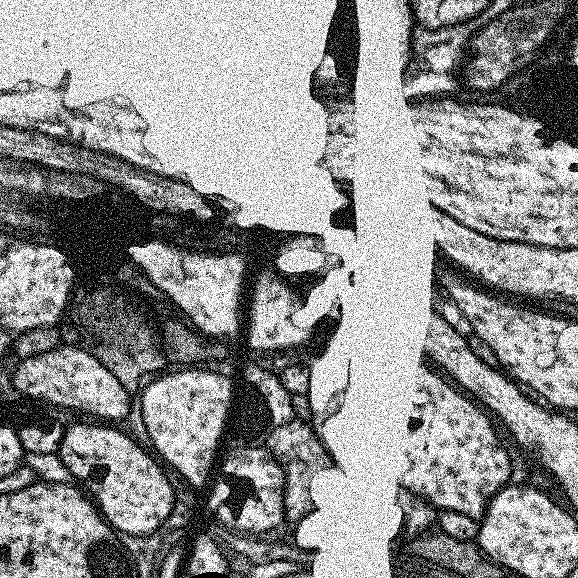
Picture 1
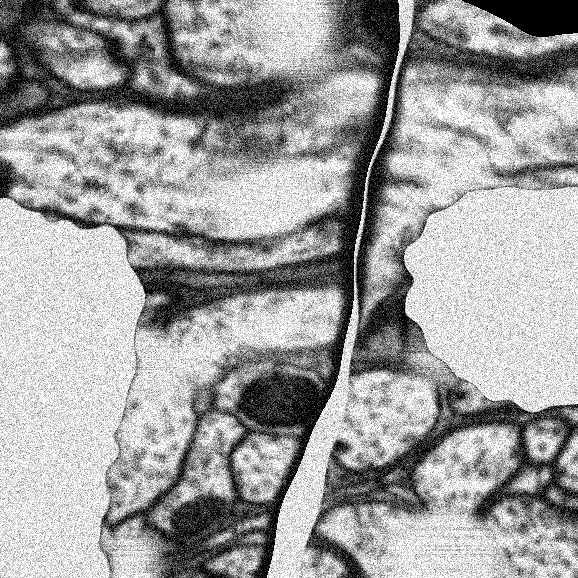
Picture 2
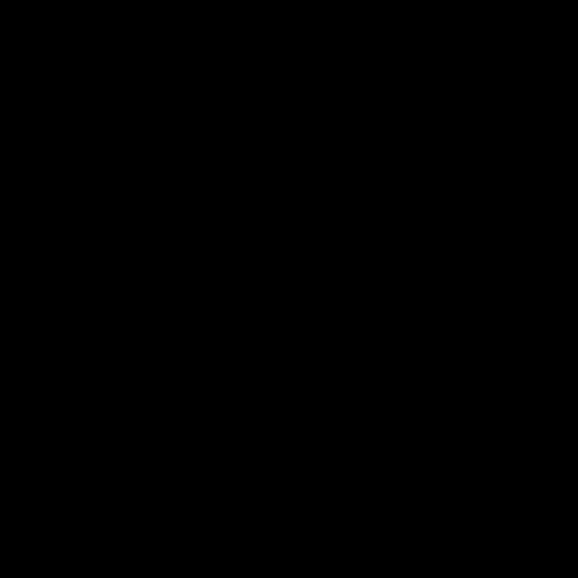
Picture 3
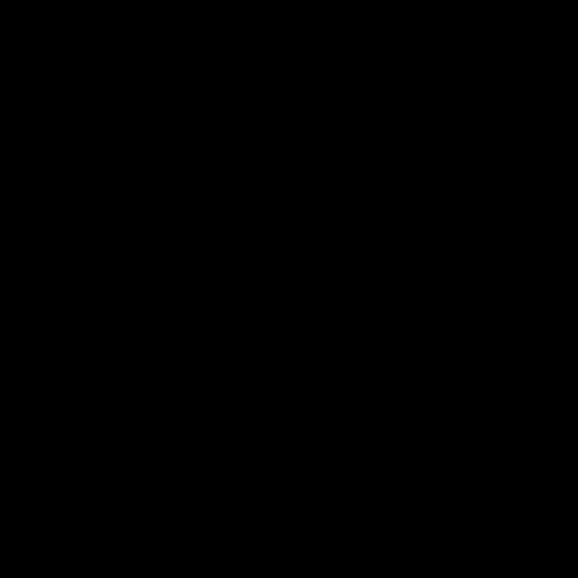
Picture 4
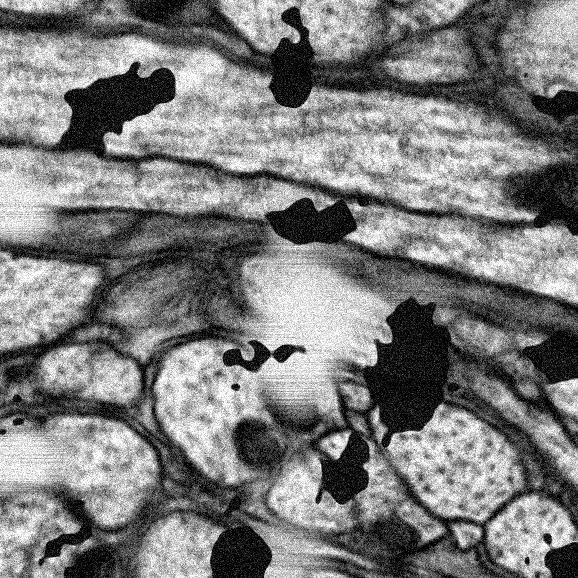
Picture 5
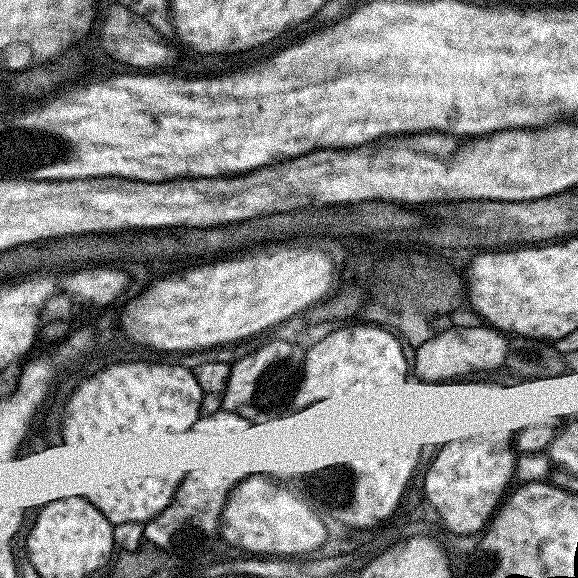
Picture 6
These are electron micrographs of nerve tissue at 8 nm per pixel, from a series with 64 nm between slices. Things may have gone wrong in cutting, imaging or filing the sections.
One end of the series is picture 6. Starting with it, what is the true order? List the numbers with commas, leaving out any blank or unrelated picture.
6, 5, 2, 1

